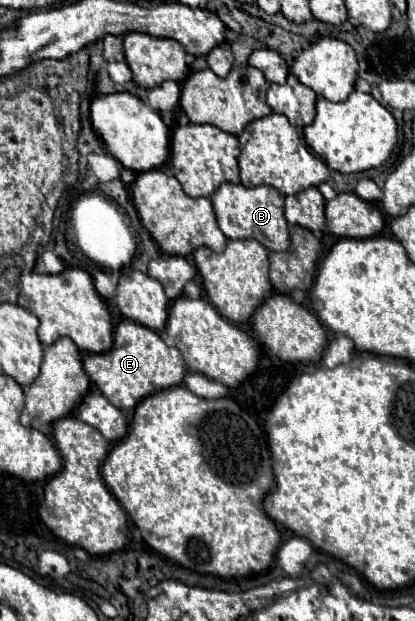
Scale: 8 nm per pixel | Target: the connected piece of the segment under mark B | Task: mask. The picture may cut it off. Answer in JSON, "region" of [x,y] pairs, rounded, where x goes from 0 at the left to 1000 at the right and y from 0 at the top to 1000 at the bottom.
{"region":[[[537,295],[513,314],[508,327],[523,346],[523,359],[547,385],[619,385],[648,404],[696,401],[696,372],[682,343],[682,314],[653,298],[586,301],[581,295]]]}

